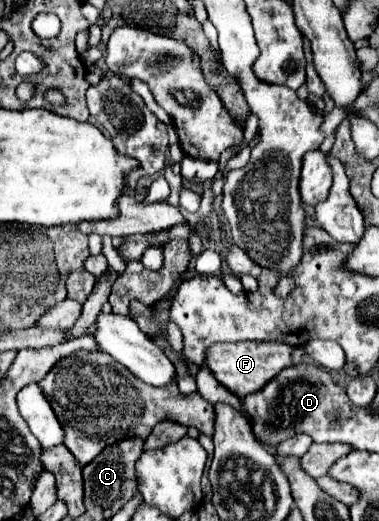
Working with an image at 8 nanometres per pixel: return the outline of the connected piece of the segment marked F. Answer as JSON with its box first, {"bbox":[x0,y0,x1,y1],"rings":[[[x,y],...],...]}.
{"bbox":[206,342,292,398],"rings":[[[238,342],[238,344],[214,344],[206,350],[206,368],[214,374],[214,378],[228,388],[232,394],[244,398],[248,394],[258,392],[264,388],[268,380],[280,374],[286,366],[292,364],[290,360],[292,346],[288,344],[272,344],[272,342]]]}

